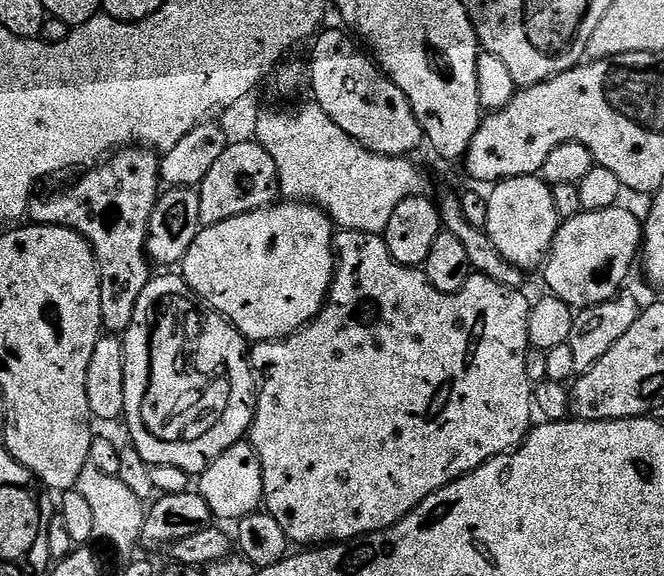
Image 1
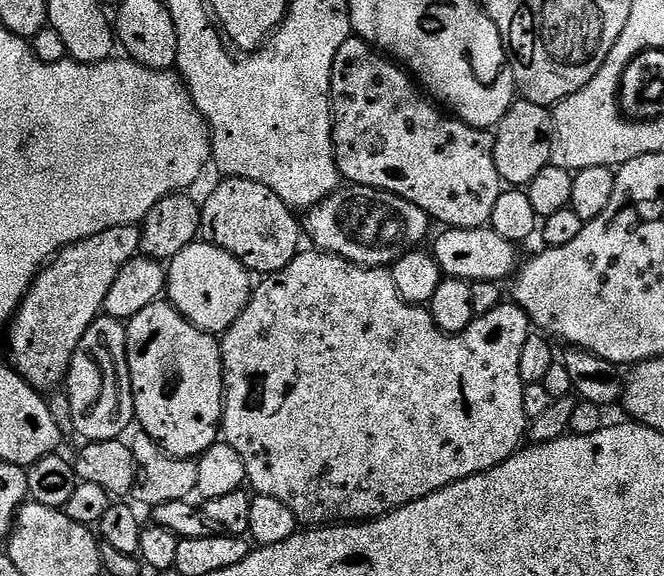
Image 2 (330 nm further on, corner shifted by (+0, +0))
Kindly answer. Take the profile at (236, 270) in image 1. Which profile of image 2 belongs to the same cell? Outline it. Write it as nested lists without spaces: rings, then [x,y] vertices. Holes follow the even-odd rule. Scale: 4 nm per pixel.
[[[193,242],[177,254],[166,268],[166,296],[172,307],[179,310],[191,324],[198,326],[203,332],[223,334],[238,318],[241,310],[248,305],[254,287],[253,277],[248,269],[238,262],[226,250],[207,242]]]

